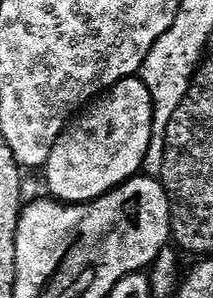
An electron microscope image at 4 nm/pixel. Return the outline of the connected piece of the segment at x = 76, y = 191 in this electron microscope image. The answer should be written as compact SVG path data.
M130 76L113 84L105 94L81 109L59 134L44 169L46 188L50 191L47 193L64 204L88 204L91 200L99 200L104 194L120 187L125 180L131 180L143 171L146 154L152 147L150 138L154 133L154 103L146 84L138 76Z

